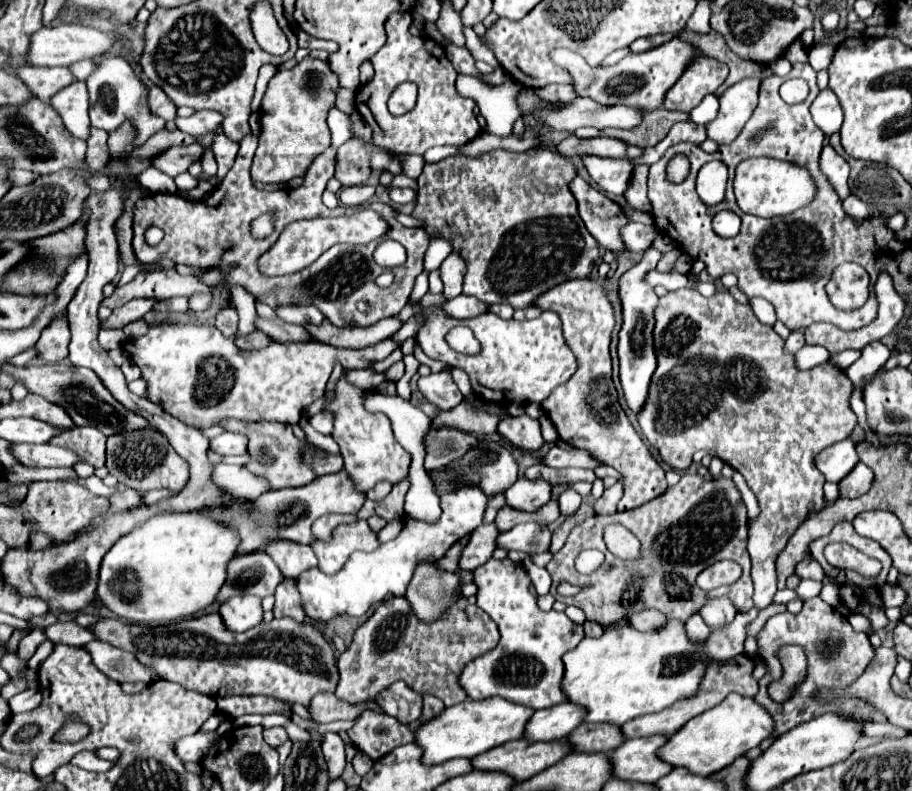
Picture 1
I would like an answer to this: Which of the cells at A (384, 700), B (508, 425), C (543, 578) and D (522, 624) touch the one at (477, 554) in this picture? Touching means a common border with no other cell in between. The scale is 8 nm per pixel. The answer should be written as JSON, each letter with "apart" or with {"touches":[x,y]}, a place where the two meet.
{"A":"apart","B":"apart","C":"apart","D":{"touches":[482,564]}}

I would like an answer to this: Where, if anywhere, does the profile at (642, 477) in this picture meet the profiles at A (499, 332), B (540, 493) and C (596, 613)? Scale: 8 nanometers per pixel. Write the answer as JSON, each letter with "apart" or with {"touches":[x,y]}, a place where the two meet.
{"A":{"touches":[569,349]},"B":"apart","C":{"touches":[643,503]}}

